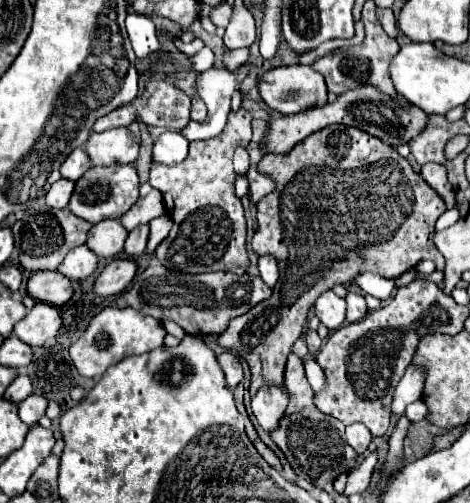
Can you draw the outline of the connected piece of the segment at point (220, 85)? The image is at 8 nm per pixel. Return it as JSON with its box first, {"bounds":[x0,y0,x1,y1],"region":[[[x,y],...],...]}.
{"bounds":[182,63,252,141],"region":[[[242,63],[236,71],[228,73],[226,69],[208,69],[198,77],[198,93],[204,97],[204,103],[208,107],[208,117],[204,123],[190,121],[188,127],[184,127],[182,135],[190,141],[196,139],[208,139],[220,133],[228,123],[230,113],[230,101],[236,89],[240,89],[242,81],[252,71],[252,63]]]}

